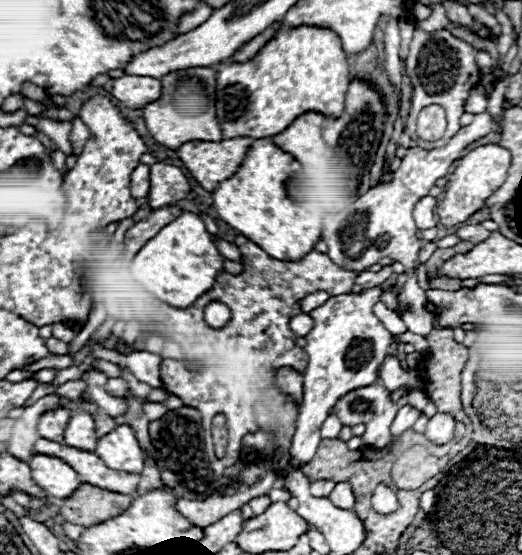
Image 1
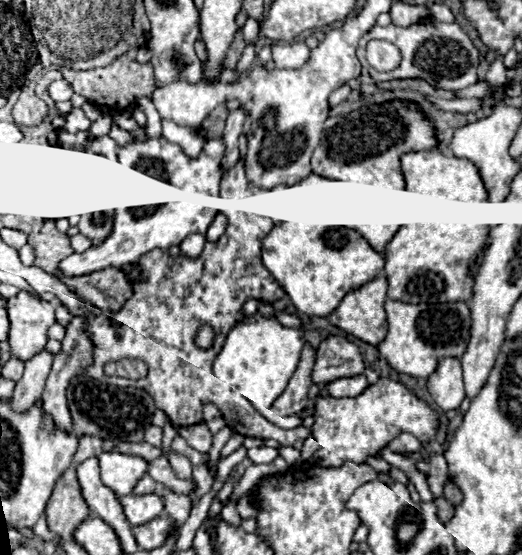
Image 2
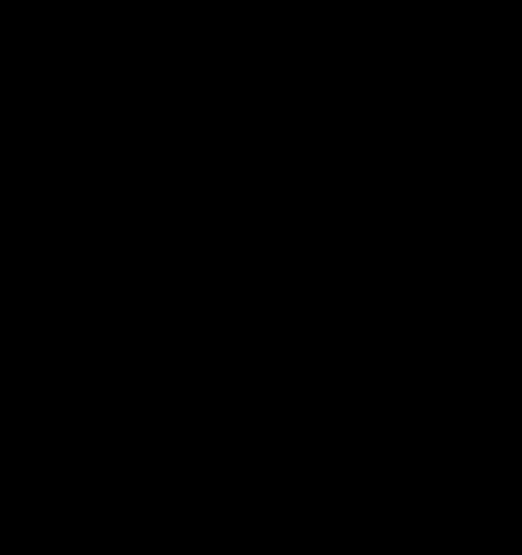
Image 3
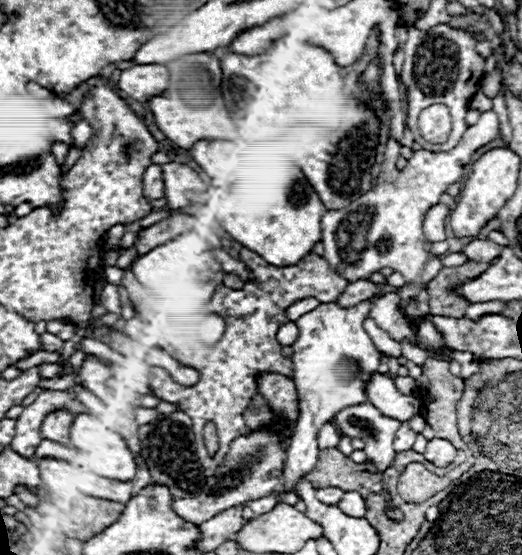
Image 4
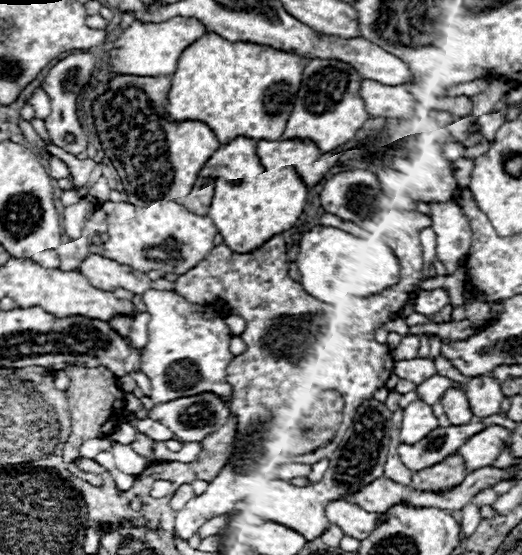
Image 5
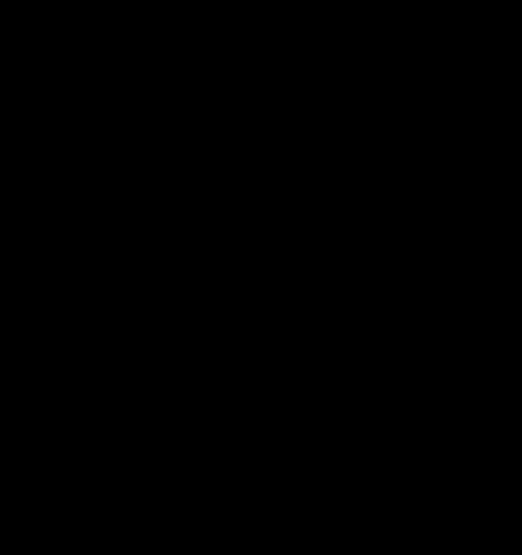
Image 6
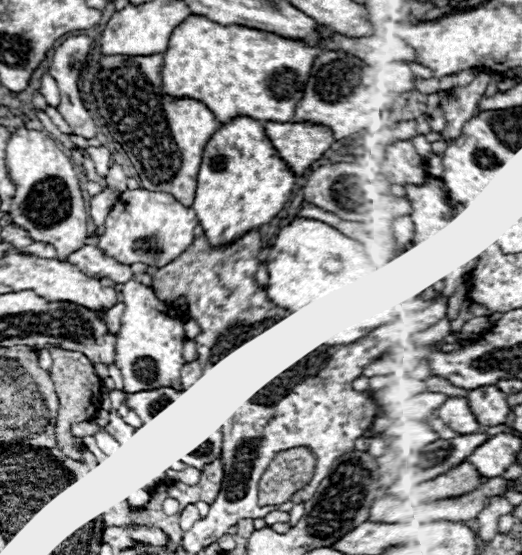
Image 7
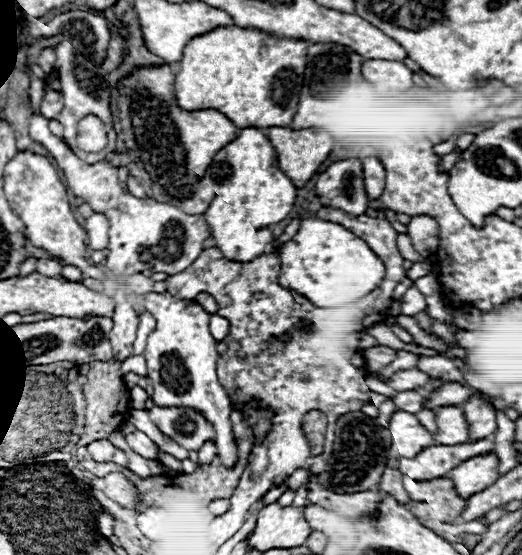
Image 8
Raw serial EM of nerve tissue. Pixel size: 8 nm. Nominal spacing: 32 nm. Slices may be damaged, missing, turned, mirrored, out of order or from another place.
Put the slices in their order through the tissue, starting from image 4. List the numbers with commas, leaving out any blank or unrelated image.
4, 1, 2, 8, 5, 7

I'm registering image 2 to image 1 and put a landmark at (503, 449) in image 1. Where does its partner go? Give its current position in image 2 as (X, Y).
(30, 35)

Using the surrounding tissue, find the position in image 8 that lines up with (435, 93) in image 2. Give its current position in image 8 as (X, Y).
(114, 62)

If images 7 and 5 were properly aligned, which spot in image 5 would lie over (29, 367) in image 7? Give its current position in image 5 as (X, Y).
(44, 388)

